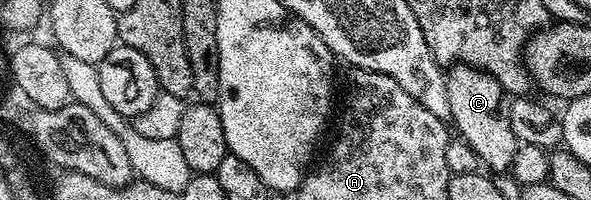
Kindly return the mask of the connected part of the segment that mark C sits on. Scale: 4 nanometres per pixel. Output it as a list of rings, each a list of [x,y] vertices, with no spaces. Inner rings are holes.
[[[461,64],[451,66],[446,79],[451,124],[459,132],[459,138],[470,143],[487,170],[507,172],[512,166],[519,141],[510,125],[508,101],[501,85],[489,73]]]

